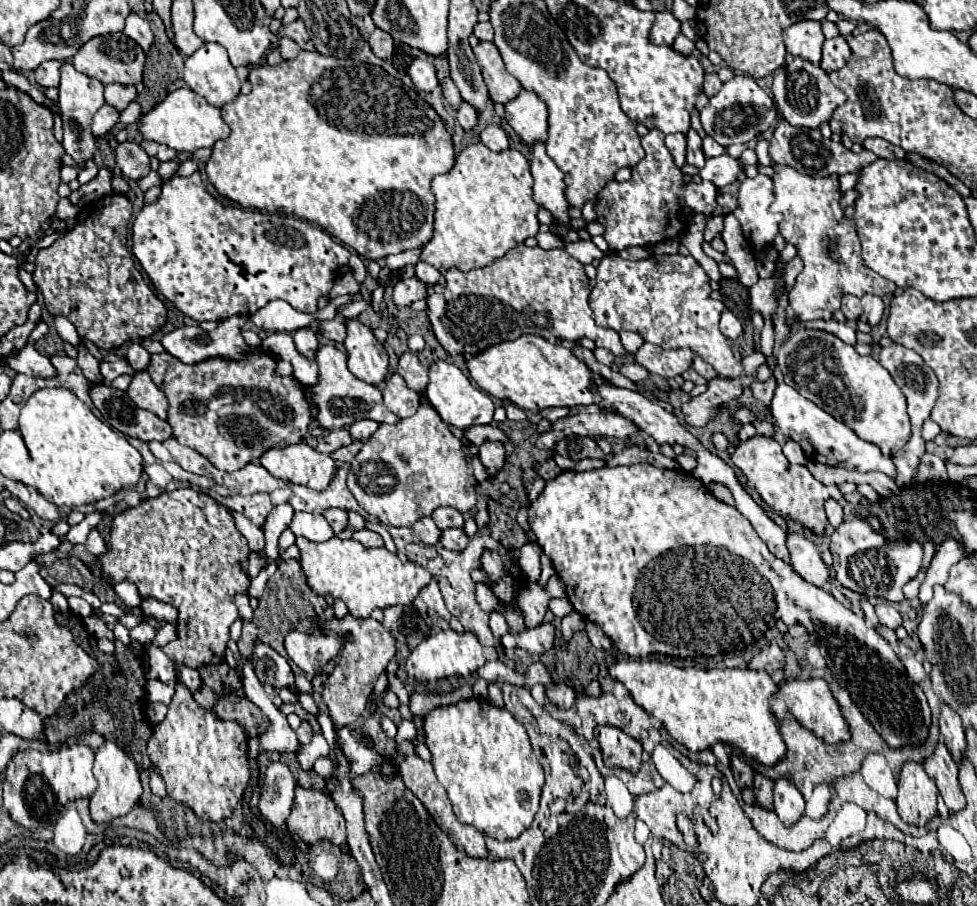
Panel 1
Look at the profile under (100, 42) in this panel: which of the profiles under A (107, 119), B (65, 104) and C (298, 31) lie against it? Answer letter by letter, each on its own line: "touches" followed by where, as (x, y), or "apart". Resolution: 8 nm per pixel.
A: apart
B: touches (85, 73)
C: apart

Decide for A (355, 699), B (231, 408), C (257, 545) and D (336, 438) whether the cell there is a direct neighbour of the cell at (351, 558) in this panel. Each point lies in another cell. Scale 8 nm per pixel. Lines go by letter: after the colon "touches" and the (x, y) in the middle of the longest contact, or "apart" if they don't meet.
A: touches (357, 617)
B: apart
C: apart
D: apart

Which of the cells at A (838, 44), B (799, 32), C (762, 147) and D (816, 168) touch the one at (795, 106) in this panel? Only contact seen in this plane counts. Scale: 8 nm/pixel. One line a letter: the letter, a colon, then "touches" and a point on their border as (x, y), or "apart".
A: touches (824, 69)
B: touches (807, 60)
C: apart
D: touches (799, 127)

